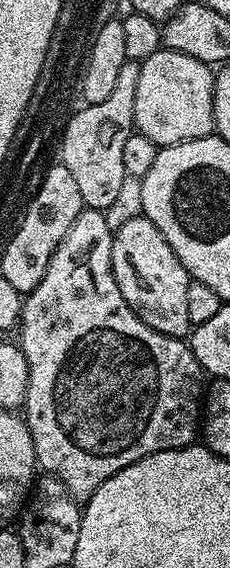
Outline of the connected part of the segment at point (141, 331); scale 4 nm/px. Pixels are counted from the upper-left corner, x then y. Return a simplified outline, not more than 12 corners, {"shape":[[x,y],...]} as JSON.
{"shape":[[84,209],[23,301],[36,464],[86,501],[201,431]]}

